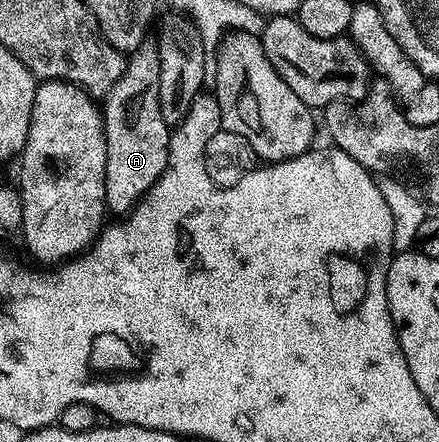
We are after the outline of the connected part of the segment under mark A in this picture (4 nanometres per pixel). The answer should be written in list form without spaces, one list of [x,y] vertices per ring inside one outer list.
[[[146,40],[127,55],[124,75],[103,99],[102,117],[106,140],[106,200],[107,213],[128,216],[155,182],[164,175],[168,159],[170,127],[162,116],[158,84],[160,57],[155,41]]]

